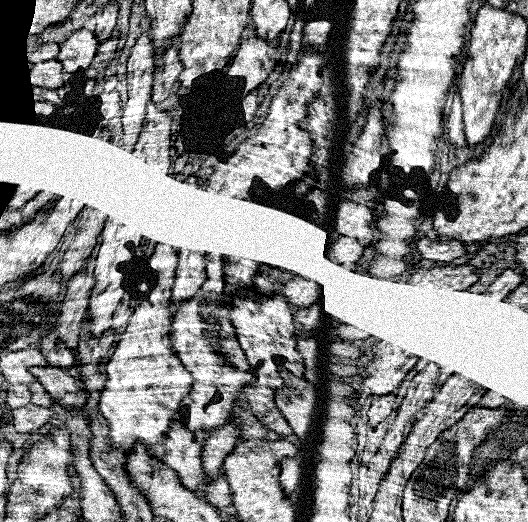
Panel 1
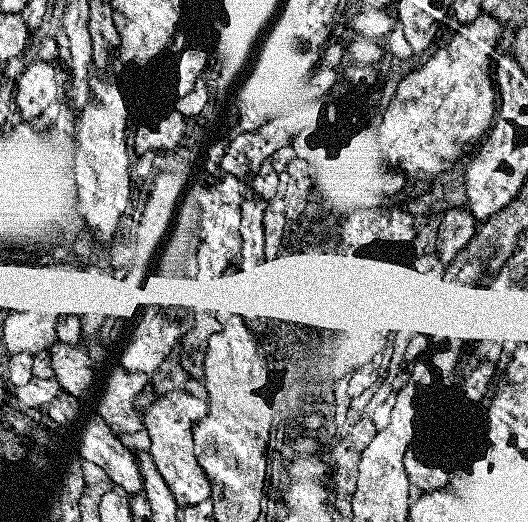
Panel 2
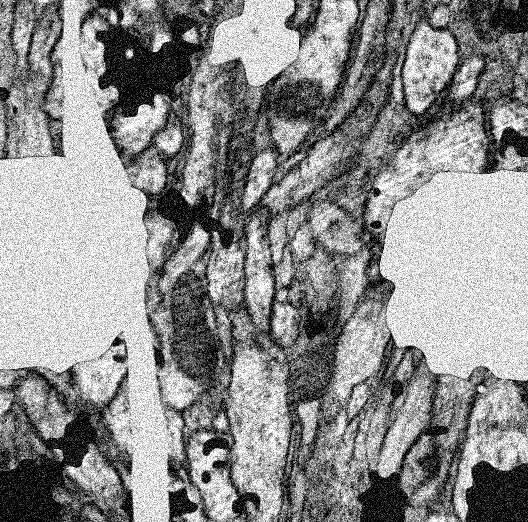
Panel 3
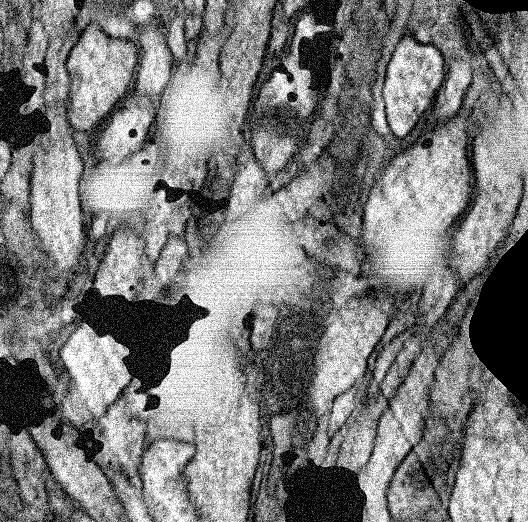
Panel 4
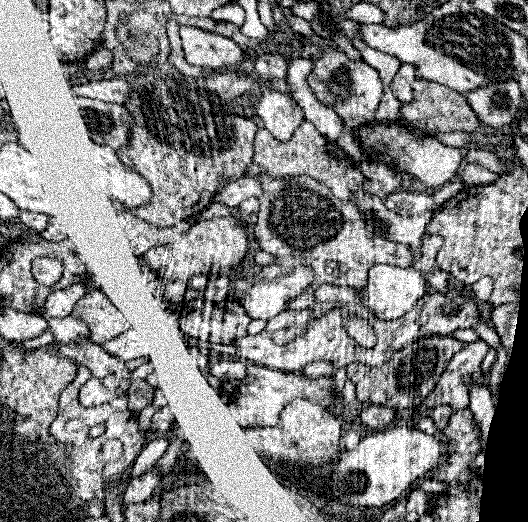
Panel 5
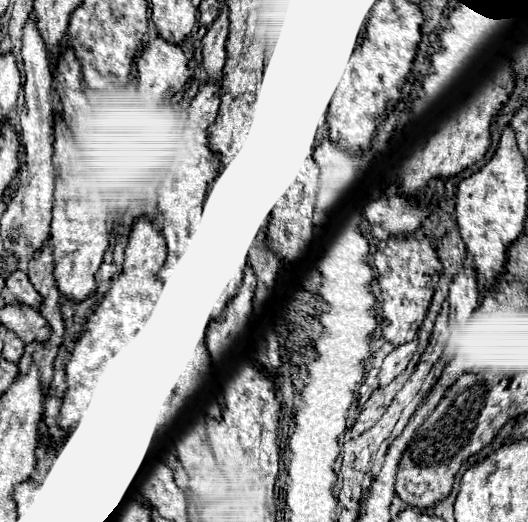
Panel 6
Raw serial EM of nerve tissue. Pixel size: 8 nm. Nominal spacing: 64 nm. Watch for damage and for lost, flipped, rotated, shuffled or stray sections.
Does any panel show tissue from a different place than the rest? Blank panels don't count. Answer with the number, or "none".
5

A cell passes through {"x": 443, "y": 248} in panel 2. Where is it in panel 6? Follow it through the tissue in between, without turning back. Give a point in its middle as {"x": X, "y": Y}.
{"x": 464, "y": 299}

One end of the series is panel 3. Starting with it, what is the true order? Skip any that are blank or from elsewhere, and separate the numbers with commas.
3, 4, 2, 1, 6

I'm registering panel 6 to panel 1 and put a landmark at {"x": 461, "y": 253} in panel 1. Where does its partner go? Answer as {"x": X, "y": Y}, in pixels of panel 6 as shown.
{"x": 405, "y": 221}

